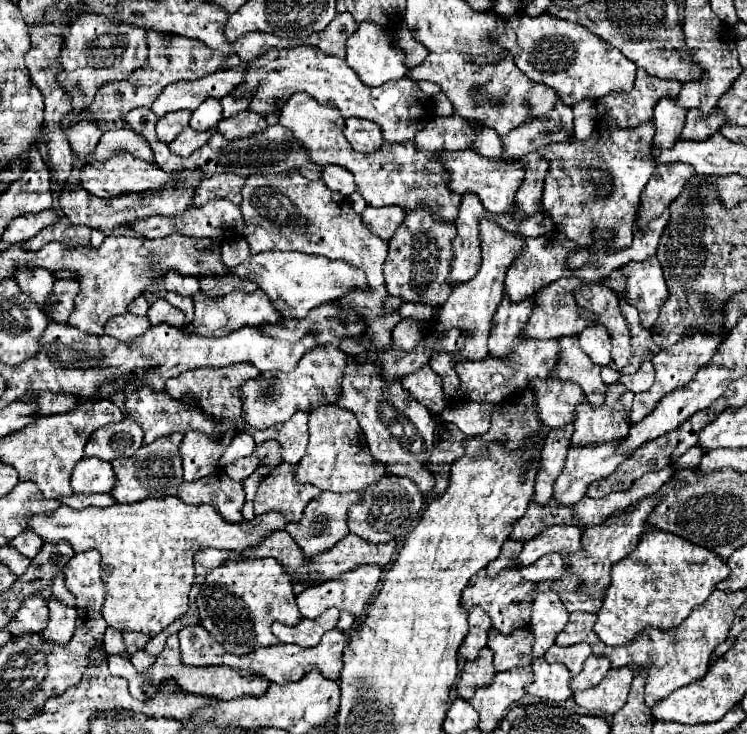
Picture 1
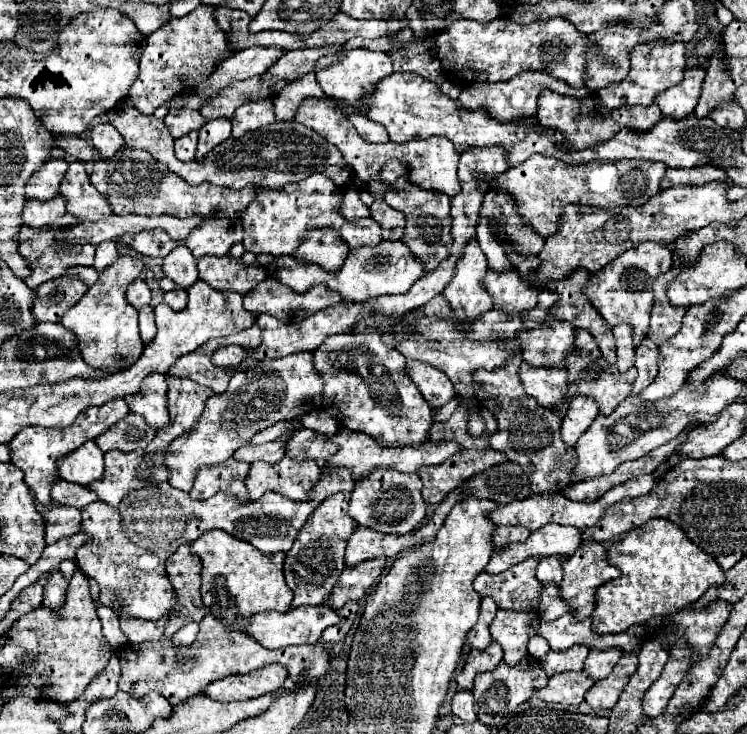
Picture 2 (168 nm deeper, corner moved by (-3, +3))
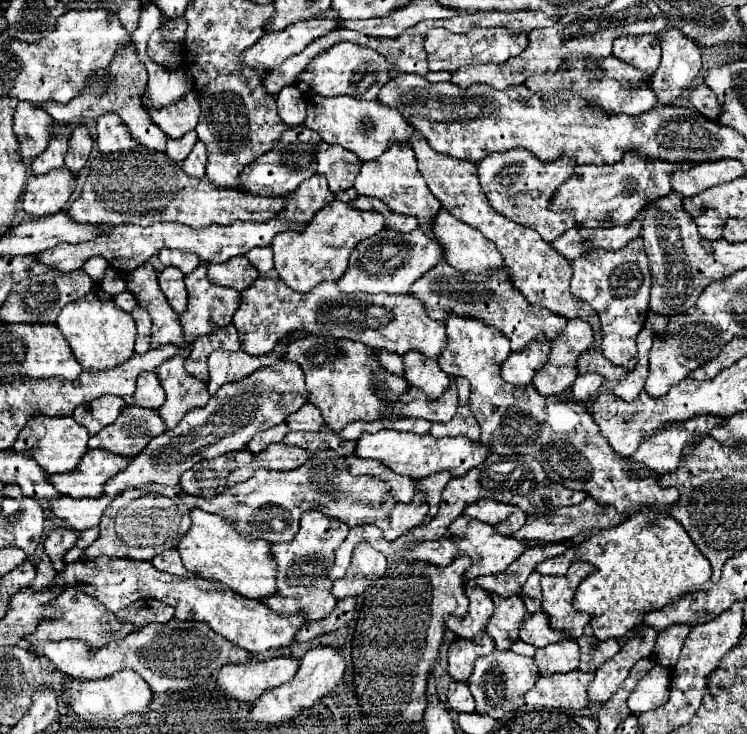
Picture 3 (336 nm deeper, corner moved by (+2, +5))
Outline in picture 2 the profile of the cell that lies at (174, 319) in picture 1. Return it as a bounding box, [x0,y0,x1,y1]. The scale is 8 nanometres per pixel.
[164,288,188,310]

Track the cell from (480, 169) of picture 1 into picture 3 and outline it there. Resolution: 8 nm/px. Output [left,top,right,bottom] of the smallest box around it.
[549,154,693,228]

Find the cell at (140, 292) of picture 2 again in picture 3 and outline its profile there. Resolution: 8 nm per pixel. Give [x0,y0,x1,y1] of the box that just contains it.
[113,290,137,312]

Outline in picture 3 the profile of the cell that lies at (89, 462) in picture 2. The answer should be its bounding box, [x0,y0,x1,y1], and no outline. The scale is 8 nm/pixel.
[13,416,89,474]

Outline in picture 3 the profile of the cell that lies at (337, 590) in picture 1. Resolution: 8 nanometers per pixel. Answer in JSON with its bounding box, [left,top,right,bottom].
[333,546,387,600]

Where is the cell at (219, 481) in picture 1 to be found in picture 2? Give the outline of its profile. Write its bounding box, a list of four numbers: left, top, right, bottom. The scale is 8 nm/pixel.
[190,458,250,500]

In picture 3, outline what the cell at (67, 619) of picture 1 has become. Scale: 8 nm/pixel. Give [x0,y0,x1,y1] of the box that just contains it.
[31,554,57,592]

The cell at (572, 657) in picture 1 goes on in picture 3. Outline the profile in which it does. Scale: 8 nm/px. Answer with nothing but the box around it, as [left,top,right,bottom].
[533,638,579,676]

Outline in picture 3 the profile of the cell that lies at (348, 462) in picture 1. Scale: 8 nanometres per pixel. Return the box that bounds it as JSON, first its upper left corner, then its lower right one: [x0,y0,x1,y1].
[355,430,489,478]

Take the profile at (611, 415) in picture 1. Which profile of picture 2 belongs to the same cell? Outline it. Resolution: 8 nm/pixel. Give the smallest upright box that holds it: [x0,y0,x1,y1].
[588,366,636,414]

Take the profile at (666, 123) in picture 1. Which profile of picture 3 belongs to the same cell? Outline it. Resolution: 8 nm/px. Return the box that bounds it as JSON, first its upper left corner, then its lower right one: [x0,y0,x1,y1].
[651,30,701,106]

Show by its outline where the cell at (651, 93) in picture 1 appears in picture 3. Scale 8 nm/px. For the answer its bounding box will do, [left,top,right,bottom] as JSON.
[613,36,661,80]

